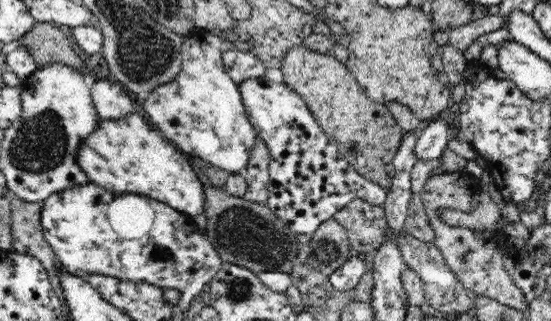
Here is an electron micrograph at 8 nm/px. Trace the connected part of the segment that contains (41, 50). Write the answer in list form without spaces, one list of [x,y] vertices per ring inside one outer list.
[[[54,22],[37,23],[25,38],[19,41],[19,45],[26,46],[35,59],[38,69],[51,63],[66,64],[80,70],[92,80],[92,74],[87,74],[91,65],[83,62],[75,53],[67,37],[64,27],[60,27]]]

